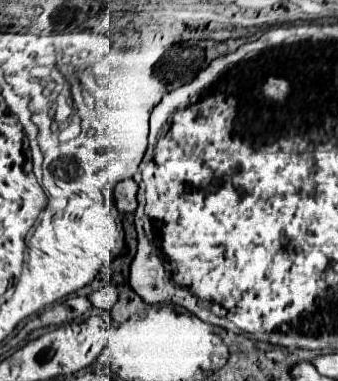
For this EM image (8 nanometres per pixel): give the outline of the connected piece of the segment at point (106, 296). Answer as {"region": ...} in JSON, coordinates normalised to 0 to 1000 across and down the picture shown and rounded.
{"region":[[[328,748],[299,753],[299,759],[287,759],[281,769],[263,774],[263,790],[269,790],[281,806],[305,811],[305,816],[328,816],[328,806],[334,806],[340,790],[346,790],[346,764],[340,764],[340,753],[328,753]]]}

